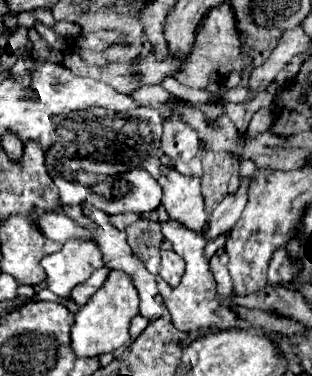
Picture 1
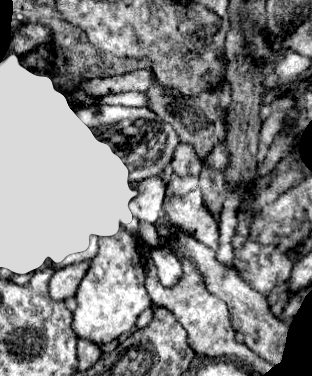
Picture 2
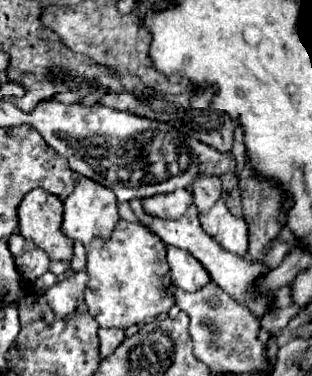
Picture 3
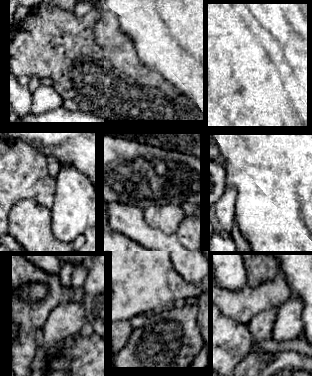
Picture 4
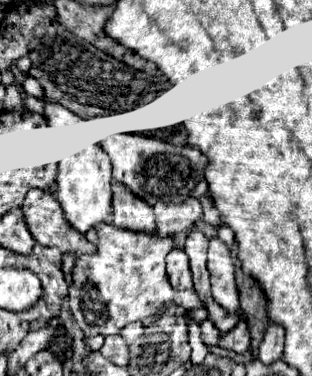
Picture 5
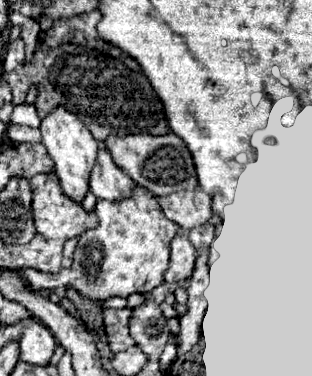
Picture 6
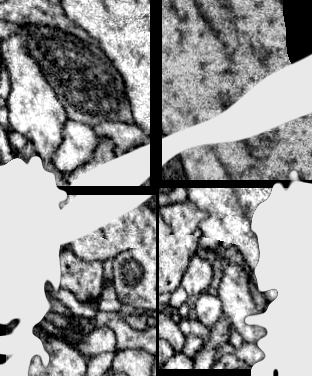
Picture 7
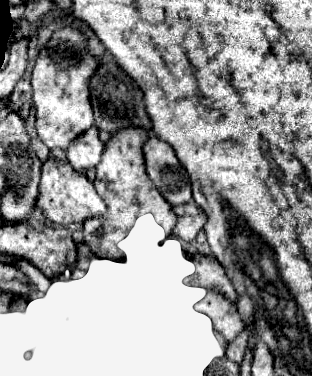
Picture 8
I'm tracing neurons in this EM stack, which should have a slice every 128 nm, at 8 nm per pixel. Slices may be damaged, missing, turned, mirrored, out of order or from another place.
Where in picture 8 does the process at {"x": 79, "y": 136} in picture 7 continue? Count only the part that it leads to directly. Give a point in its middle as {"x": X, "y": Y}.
{"x": 84, "y": 153}

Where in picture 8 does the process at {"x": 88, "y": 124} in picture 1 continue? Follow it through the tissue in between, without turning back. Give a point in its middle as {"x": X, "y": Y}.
{"x": 171, "y": 180}

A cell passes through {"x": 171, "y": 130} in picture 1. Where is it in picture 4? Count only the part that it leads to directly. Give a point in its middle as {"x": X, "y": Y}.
{"x": 191, "y": 231}

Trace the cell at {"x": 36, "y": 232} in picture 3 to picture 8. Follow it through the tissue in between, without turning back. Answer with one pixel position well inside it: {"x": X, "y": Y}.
{"x": 67, "y": 197}

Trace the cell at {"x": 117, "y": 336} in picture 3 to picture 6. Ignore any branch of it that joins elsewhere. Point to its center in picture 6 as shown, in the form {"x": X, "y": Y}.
{"x": 116, "y": 321}

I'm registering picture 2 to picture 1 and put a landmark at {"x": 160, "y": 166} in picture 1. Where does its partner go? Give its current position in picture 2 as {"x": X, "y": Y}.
{"x": 163, "y": 168}

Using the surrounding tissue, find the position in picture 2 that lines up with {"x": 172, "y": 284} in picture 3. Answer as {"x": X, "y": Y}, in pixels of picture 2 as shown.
{"x": 155, "y": 280}

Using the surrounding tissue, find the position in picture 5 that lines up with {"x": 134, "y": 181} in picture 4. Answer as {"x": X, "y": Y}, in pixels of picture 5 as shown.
{"x": 141, "y": 175}

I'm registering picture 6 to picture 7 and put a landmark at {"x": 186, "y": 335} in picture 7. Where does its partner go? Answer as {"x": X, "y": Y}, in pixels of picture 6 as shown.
{"x": 162, "y": 320}

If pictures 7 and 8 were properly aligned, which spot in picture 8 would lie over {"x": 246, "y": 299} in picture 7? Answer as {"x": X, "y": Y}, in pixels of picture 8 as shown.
{"x": 221, "y": 283}

